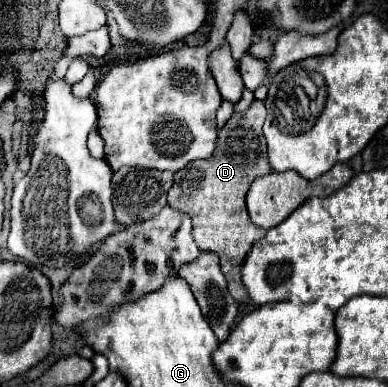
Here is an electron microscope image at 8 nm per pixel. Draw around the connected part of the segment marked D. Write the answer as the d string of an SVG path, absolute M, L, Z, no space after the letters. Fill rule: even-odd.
M253 101L251 107L247 109L247 113L233 113L231 119L227 121L227 125L219 131L215 153L205 161L191 161L185 169L177 171L175 173L175 183L173 183L173 187L167 195L167 203L169 203L171 209L179 209L193 219L193 239L195 239L197 247L201 251L211 251L221 259L221 271L227 277L229 293L233 295L233 299L237 303L249 303L247 291L243 289L243 281L241 281L241 265L243 265L251 245L265 235L265 231L261 227L253 225L253 221L249 219L247 207L245 207L245 195L247 195L251 183L257 177L263 177L263 175L271 173L271 167L269 167L269 161L267 161L265 137L263 137L263 131L261 131L263 121L265 121L263 101Z

